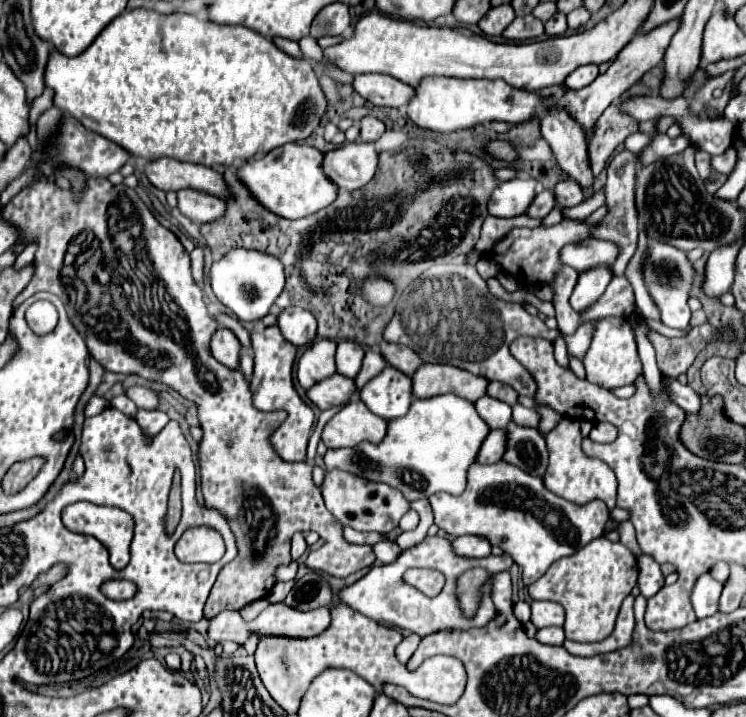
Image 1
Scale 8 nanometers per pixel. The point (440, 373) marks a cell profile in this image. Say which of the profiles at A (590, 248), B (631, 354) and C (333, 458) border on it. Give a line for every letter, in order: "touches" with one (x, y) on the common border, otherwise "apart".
A: apart
B: apart
C: touches (446, 393)

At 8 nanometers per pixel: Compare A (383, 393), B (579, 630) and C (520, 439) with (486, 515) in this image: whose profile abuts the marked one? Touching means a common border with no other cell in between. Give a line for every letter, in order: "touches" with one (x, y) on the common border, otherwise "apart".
A: apart
B: touches (564, 558)
C: touches (520, 468)

